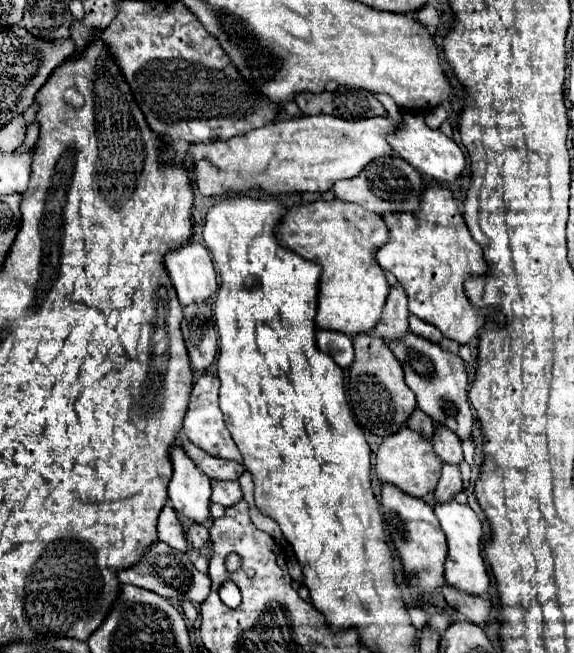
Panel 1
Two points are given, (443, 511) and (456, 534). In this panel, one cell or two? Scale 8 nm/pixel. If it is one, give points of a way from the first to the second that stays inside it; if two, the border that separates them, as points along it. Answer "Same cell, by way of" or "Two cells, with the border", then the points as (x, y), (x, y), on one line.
Same cell, by way of (448, 523)

